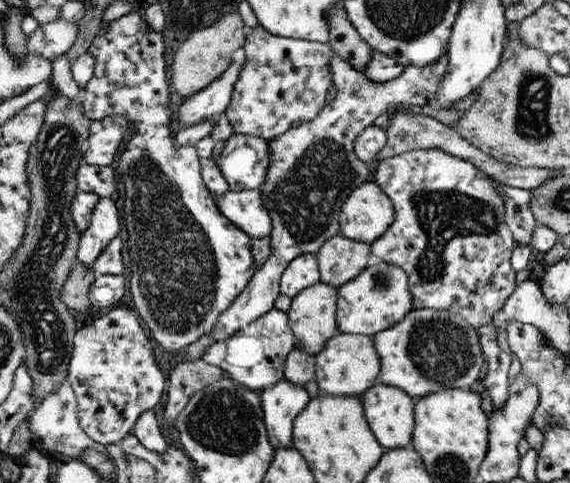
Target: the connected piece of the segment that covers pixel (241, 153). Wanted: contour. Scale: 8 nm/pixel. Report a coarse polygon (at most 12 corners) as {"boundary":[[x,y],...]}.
{"boundary":[[233,133],[216,159],[231,191],[259,189],[271,140]]}

